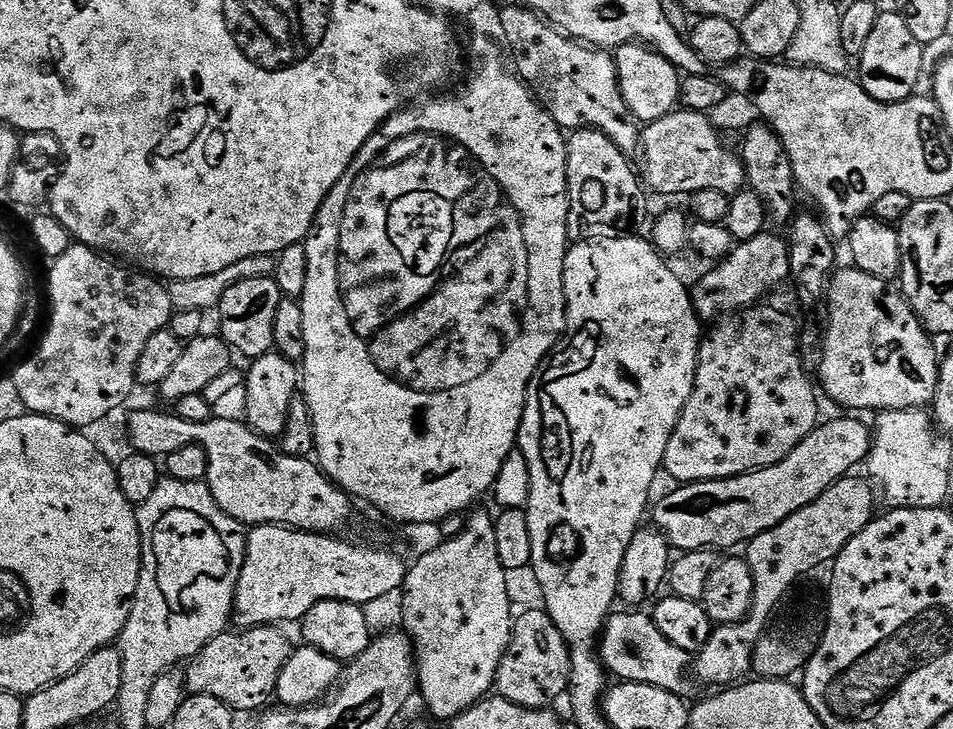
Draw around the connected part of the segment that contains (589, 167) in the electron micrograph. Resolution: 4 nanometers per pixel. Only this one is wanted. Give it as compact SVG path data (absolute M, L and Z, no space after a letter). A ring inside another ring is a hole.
M581 128L573 131L567 137L568 145L568 239L576 242L581 239L582 234L588 234L591 228L604 228L600 230L612 230L615 224L628 220L632 211L636 208L636 199L640 196L642 180L632 169L632 164L625 152L618 150L606 134L602 134L593 128Z

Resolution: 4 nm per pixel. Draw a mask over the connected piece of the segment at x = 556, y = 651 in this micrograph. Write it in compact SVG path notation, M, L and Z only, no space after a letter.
M536 608L515 617L510 646L500 660L494 685L495 691L505 700L523 708L555 705L555 700L567 693L572 669L568 643L562 638L558 626L554 626L547 612Z

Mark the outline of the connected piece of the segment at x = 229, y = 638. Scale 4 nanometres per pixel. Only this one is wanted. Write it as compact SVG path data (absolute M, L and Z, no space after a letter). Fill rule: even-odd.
M261 626L243 630L226 630L214 638L186 668L186 688L193 696L218 698L227 708L240 712L263 709L276 691L278 674L292 656L294 644L276 626Z

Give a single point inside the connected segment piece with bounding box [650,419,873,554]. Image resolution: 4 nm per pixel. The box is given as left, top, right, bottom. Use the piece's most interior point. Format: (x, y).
(712, 514)

